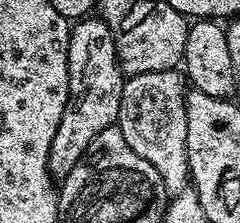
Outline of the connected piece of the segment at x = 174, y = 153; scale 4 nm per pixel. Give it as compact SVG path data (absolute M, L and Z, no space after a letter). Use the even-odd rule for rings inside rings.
M175 70L126 77L117 121L117 126L121 134L125 134L125 142L129 142L133 154L145 158L145 162L149 162L149 166L153 166L153 170L161 174L168 197L176 196L189 184L185 142L187 102L183 84L185 85L184 77Z

